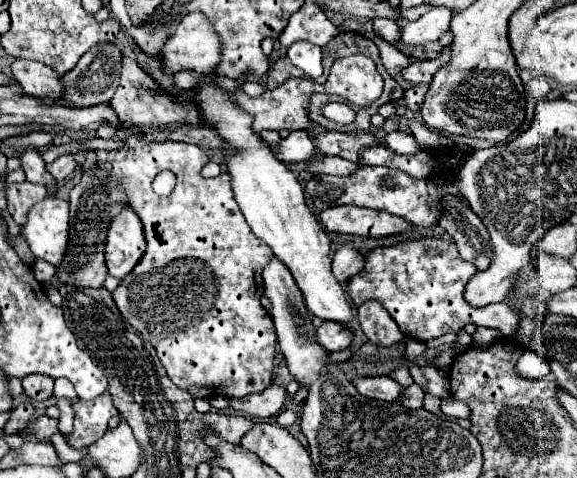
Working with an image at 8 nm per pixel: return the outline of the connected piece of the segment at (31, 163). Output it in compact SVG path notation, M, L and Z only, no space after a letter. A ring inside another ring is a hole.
M27 149L27 151L21 155L21 167L23 167L25 175L27 175L27 181L45 185L49 193L57 193L59 183L49 175L49 171L47 171L47 167L45 167L45 161L41 159L41 155L39 155L35 149Z

